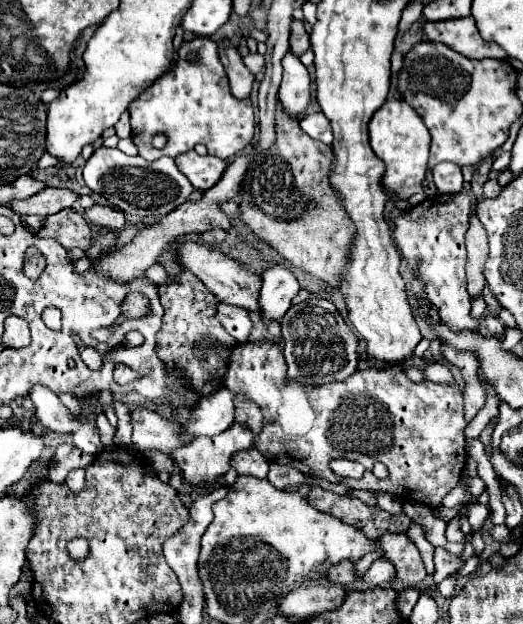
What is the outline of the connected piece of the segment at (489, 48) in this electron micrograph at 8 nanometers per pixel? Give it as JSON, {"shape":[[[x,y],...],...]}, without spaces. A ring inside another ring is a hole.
{"shape":[[[472,17],[438,23],[428,21],[422,25],[422,31],[430,41],[440,41],[470,59],[504,57],[504,51],[498,49],[498,45],[490,45],[488,41],[482,41],[482,37],[478,37],[478,29]]]}

